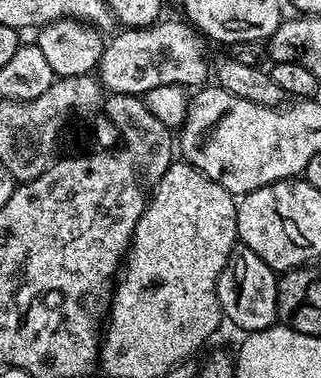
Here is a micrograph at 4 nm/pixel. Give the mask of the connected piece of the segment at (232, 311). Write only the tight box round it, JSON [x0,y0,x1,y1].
[216,245,277,333]

